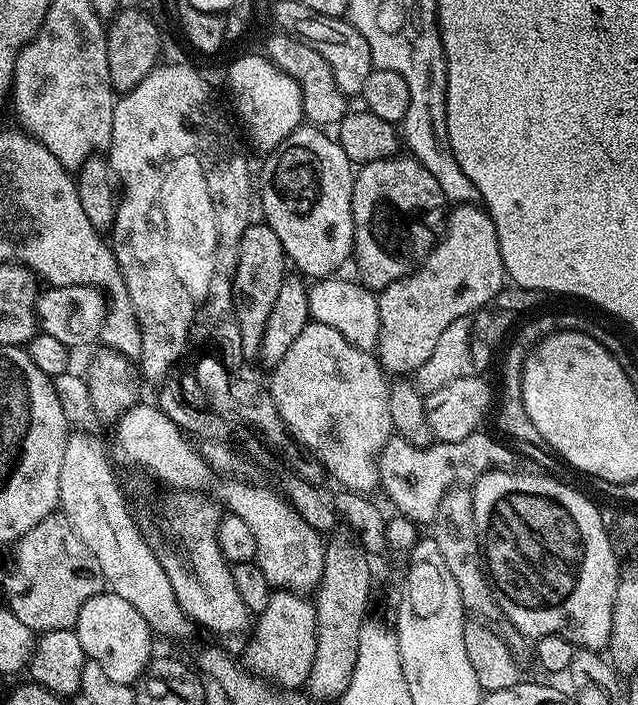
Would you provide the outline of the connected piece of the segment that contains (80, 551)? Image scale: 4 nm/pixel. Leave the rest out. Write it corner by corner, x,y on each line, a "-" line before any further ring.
59,510
42,518
38,526
26,530
26,534
22,534
19,540
15,541
12,550
12,561
9,562
8,573
4,576
4,596
8,599
5,600
6,606
12,611
14,618
18,618
18,622
22,622
22,626
26,626
34,634
75,629
82,606
86,606
90,598
105,591
104,575
98,567
98,558
94,558
94,554
86,550
82,538
74,534
70,518
66,518

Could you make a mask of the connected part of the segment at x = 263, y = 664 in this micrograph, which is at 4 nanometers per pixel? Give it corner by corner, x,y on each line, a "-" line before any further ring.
273,591
266,610
255,617
248,638
242,655
242,663
248,671
281,688
303,689
308,683
310,666
314,664
314,646
318,646
315,603
299,592

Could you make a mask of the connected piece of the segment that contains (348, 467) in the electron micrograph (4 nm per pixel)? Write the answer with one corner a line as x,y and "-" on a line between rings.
308,323
294,338
294,346
286,350
286,358
271,369
270,391
284,419
284,427
295,443
313,452
325,473
332,476
347,491
372,494
380,488
380,451
392,439
394,429
388,405
389,377
372,352
362,352
358,346
346,342
334,326

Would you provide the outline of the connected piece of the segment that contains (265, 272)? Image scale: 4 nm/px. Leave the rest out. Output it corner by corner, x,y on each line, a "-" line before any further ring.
266,223
248,225
242,234
236,259
236,273
232,276
232,305
236,308
238,330
242,334
242,350
245,361
255,361
260,354
260,343
266,334
266,322
270,319
270,310
274,310
274,301
286,275
286,257
278,234
270,230

